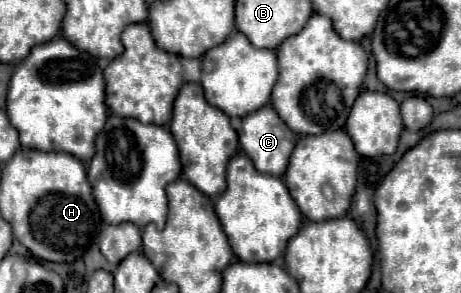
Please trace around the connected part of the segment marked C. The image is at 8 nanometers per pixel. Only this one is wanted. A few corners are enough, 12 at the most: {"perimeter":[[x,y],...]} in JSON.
{"perimeter":[[271,104],[241,118],[239,146],[281,176],[297,136]]}

